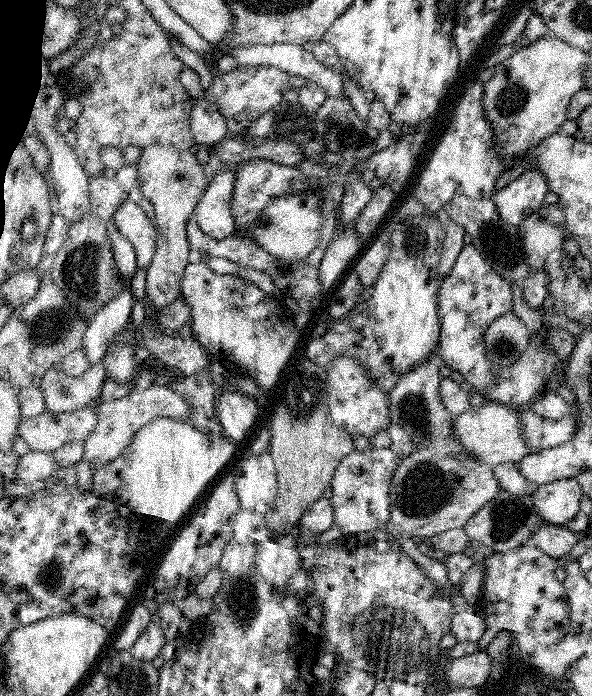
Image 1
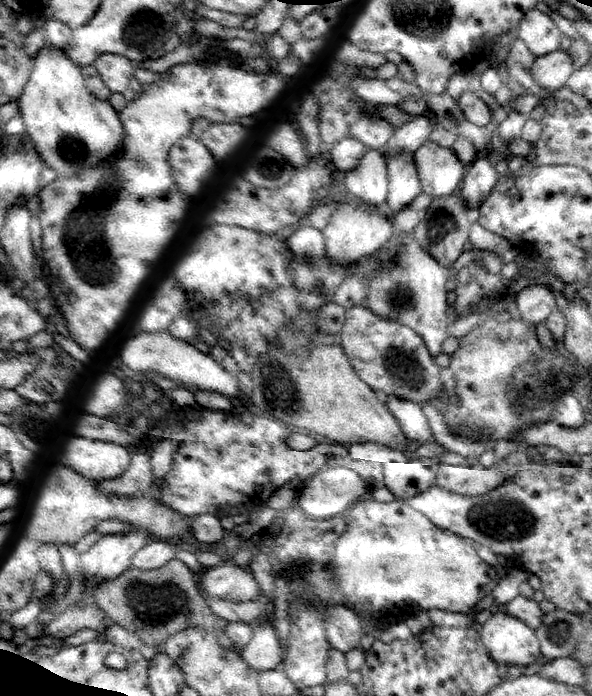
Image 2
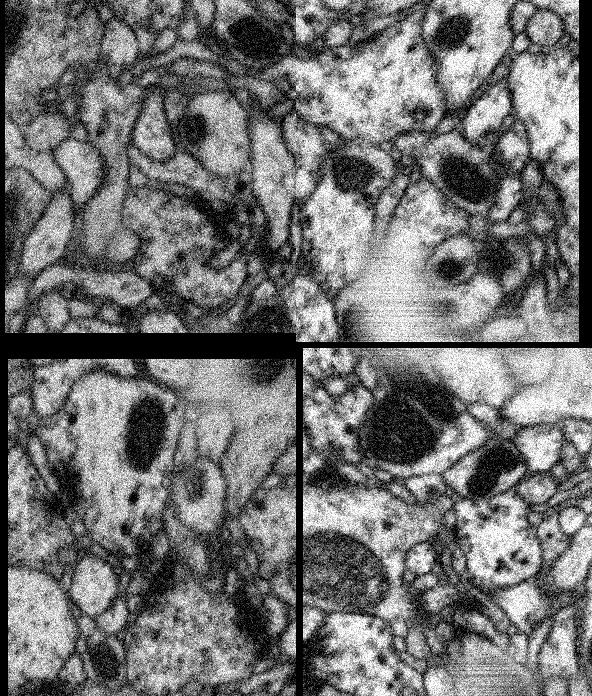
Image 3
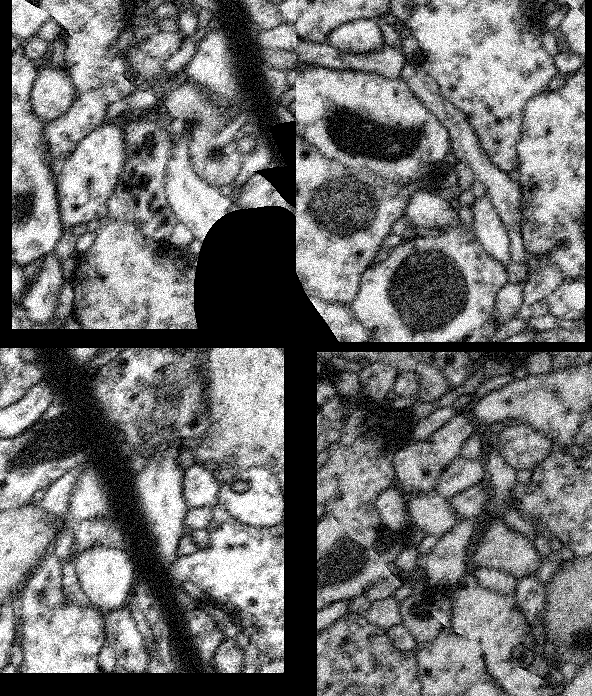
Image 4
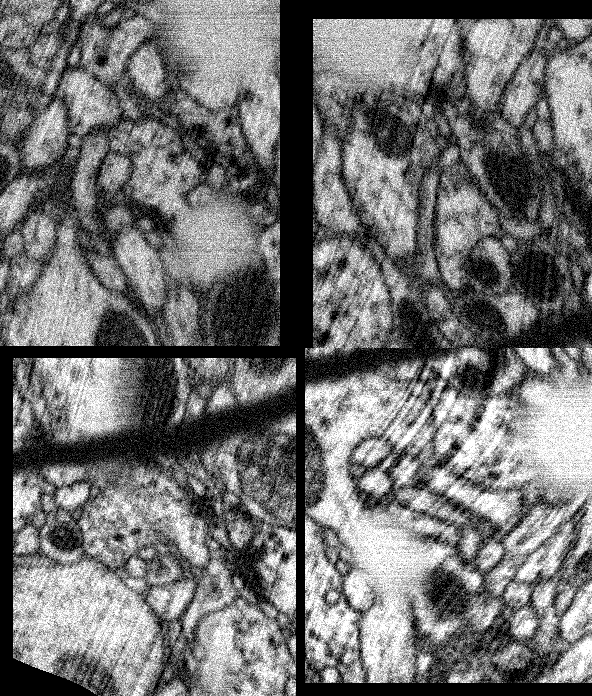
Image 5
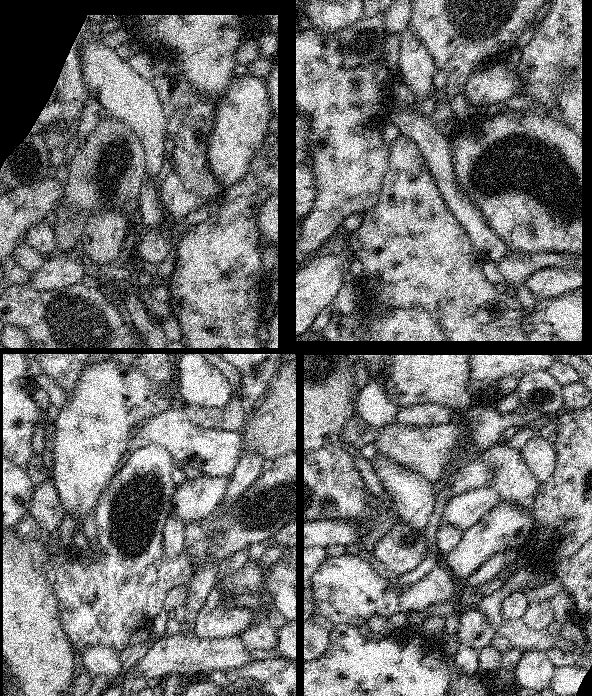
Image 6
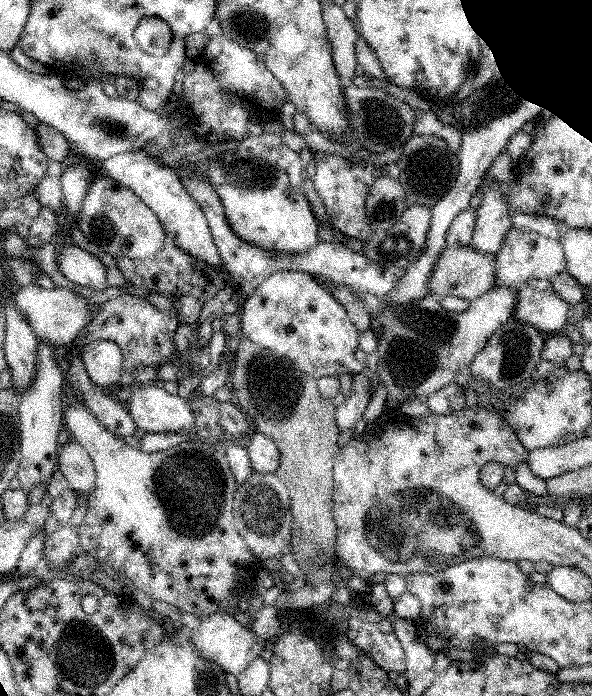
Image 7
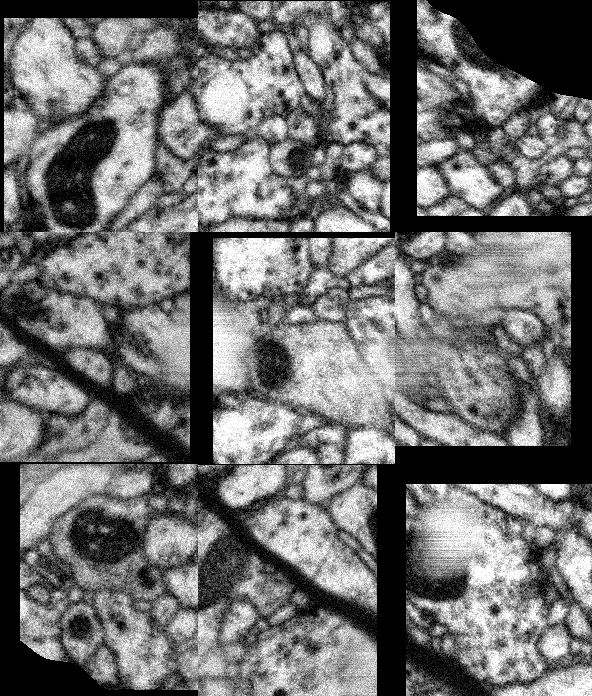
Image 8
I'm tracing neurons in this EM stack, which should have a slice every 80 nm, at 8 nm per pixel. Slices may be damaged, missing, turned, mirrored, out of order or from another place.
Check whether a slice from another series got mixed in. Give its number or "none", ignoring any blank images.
none

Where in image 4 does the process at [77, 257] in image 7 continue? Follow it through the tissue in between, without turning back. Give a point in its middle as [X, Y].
[83, 183]

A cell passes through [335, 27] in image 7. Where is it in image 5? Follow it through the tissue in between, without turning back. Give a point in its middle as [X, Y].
[519, 101]

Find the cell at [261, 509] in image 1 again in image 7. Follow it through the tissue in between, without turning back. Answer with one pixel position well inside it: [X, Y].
[265, 455]

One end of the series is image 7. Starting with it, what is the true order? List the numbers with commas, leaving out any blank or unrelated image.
7, 5, 3, 1, 2, 8, 6, 4

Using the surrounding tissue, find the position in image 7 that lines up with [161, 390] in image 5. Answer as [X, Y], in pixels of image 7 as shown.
[205, 480]

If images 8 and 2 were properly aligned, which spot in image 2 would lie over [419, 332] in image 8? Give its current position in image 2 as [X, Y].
[451, 346]

